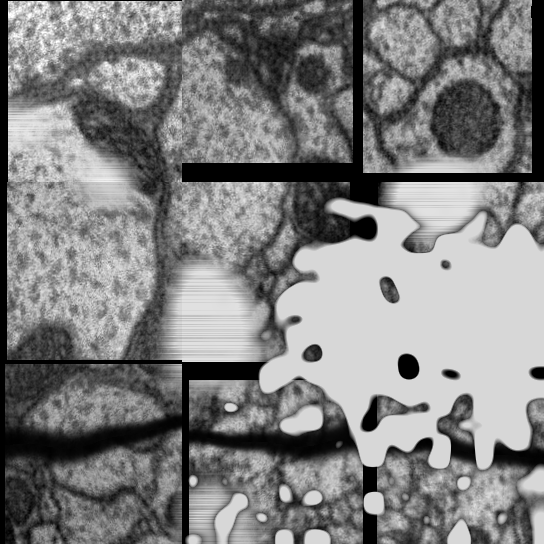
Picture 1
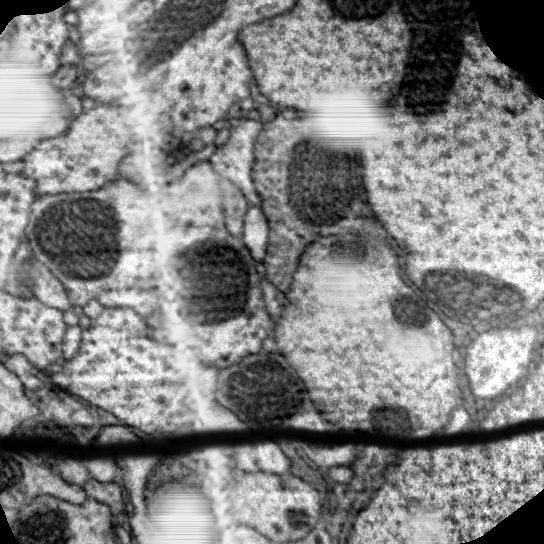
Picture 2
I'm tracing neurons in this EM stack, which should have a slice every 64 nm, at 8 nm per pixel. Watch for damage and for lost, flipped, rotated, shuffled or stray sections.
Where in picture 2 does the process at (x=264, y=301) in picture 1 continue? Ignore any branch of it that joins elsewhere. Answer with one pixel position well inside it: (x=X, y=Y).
(x=254, y=234)

